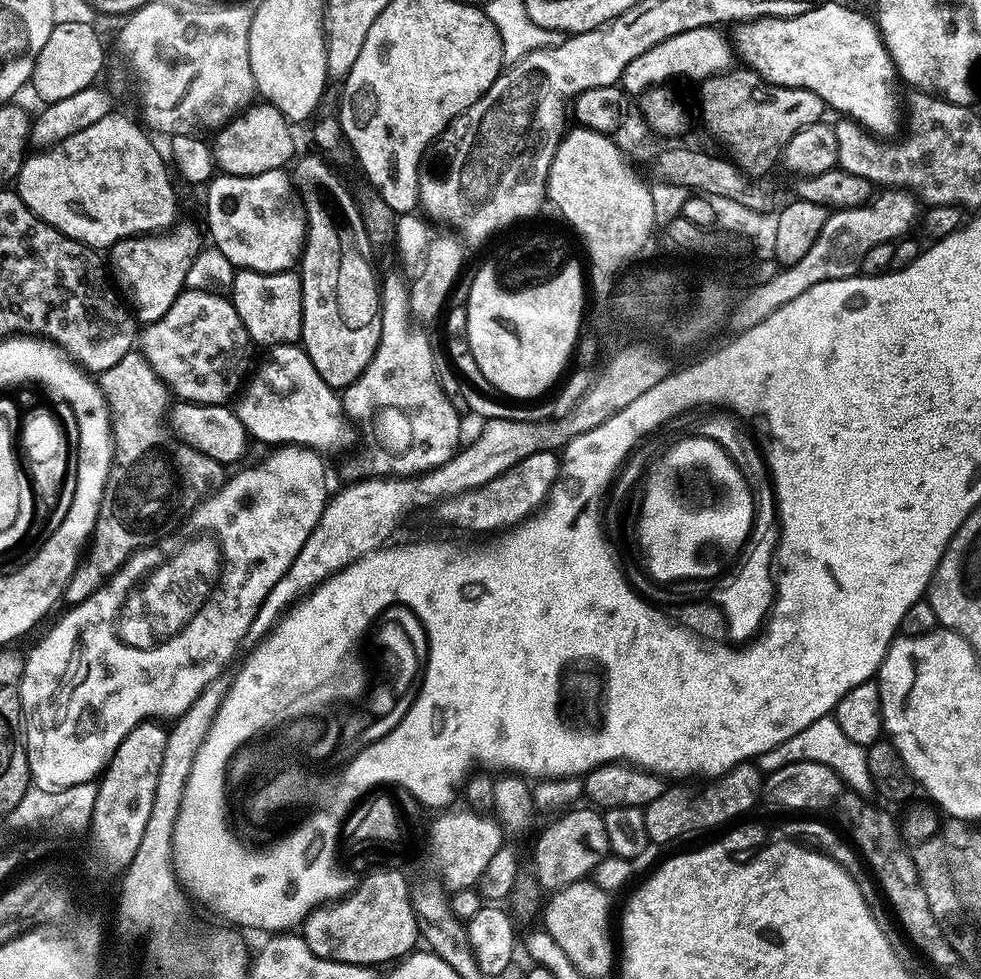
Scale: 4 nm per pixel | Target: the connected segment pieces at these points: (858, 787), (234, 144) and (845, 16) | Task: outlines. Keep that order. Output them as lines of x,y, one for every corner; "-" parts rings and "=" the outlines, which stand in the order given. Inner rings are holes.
831,715
818,718
818,722
810,722
806,730
798,730
794,738
786,738
774,750
766,750
758,757
758,767
761,773
767,774
774,770
782,770
782,766
790,766
790,762
819,762
822,766
830,766
834,774
851,791
857,792
860,796
871,797
874,789
870,778
870,766
866,766
865,745
854,742
851,738
846,738
846,734
838,727
838,722
=
253,103
214,136
214,155
217,169
225,176
253,176
266,170
284,168
293,159
289,121
273,104
=
825,2
814,10
806,10
806,14
797,16
767,16
763,20
752,20
739,25
734,36
734,48
745,56
752,66
751,71
764,77
769,84
805,88
818,98
829,109
832,108
841,117
859,124
865,132
876,138
892,138
900,128
900,96
896,93
898,75
896,66
888,53
888,48
877,27
877,21
870,15
863,16
844,4

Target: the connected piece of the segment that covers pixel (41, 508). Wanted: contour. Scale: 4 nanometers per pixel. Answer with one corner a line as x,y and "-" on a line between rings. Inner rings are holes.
56,402
53,405
53,408
47,408
46,405
40,404
37,408
30,409
29,412
25,411
18,424
18,448
22,453
24,471
28,473
28,480
32,483
32,493
34,494
32,524
22,541
23,547
28,547
28,550
35,550
43,546
46,538
50,538
50,534
54,534
54,530
58,530
62,518
66,518
66,510
70,510
70,498
74,498
74,482
76,481
74,424
71,419
66,418
70,412
67,404

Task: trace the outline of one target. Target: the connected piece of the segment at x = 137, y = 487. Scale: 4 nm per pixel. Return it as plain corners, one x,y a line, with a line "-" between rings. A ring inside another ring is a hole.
127,352
115,366
110,366
110,370
99,373
98,383
108,402
108,415
112,417
114,463
106,478
106,490
102,494
102,506
98,510
98,522
92,531
92,539
62,597
63,603
68,606
86,602
86,598
101,588
135,552
141,552
143,548
149,548
175,532
188,513
213,496
226,479
225,465
214,462
214,458
185,444
166,423
170,393
154,374
143,352

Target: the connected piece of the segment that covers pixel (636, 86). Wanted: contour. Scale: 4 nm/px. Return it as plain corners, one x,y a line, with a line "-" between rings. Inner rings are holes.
716,26
695,28
686,30
682,34
674,34
674,38
666,38
666,42
660,42
658,46
652,46
646,50
646,54
640,54
626,66
618,81
629,97
638,98
643,92
649,92
653,88
671,85
671,80
709,80
712,76
718,76
729,71
734,57
734,48
723,36
721,29

